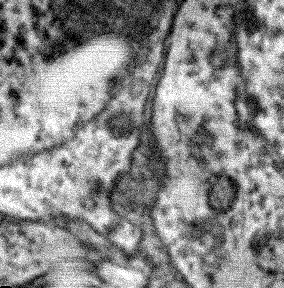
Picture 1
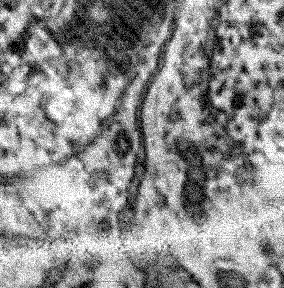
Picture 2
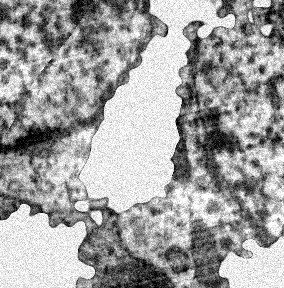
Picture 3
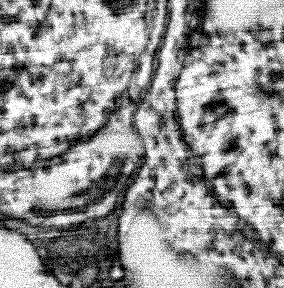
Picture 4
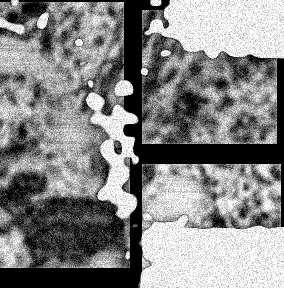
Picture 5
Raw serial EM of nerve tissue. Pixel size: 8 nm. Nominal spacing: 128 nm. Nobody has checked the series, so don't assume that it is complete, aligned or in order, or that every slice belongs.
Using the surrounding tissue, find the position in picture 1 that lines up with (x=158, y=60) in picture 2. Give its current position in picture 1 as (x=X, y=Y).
(x=163, y=56)

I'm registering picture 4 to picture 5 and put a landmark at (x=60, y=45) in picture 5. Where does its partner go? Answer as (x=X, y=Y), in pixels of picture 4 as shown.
(x=99, y=21)

